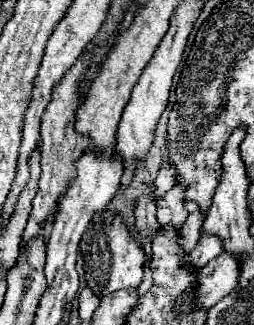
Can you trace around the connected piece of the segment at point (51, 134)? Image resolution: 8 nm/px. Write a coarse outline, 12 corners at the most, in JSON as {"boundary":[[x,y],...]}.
{"boundary":[[76,81],[54,87],[40,129],[40,183],[22,245],[52,225],[88,137],[74,133]]}

